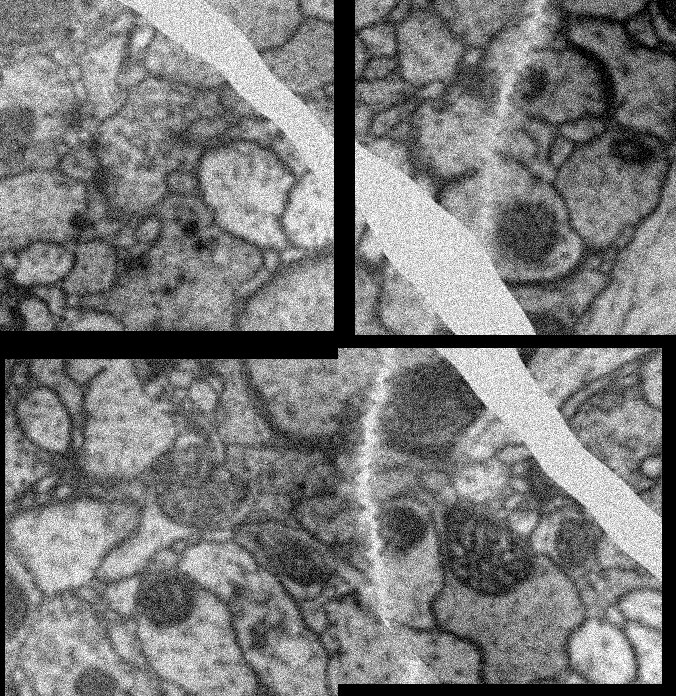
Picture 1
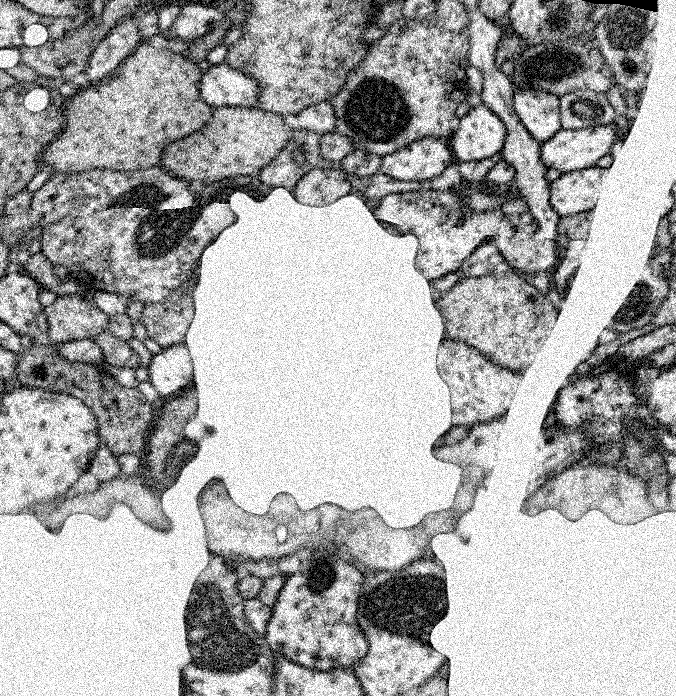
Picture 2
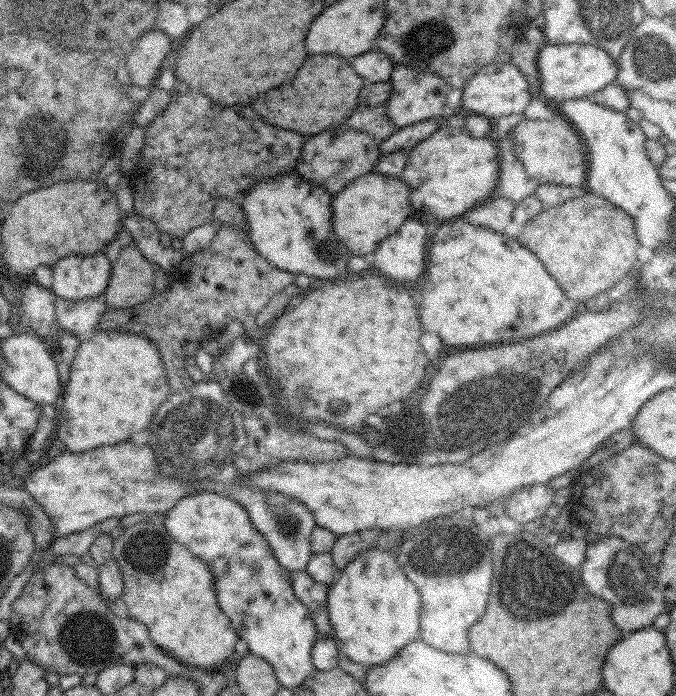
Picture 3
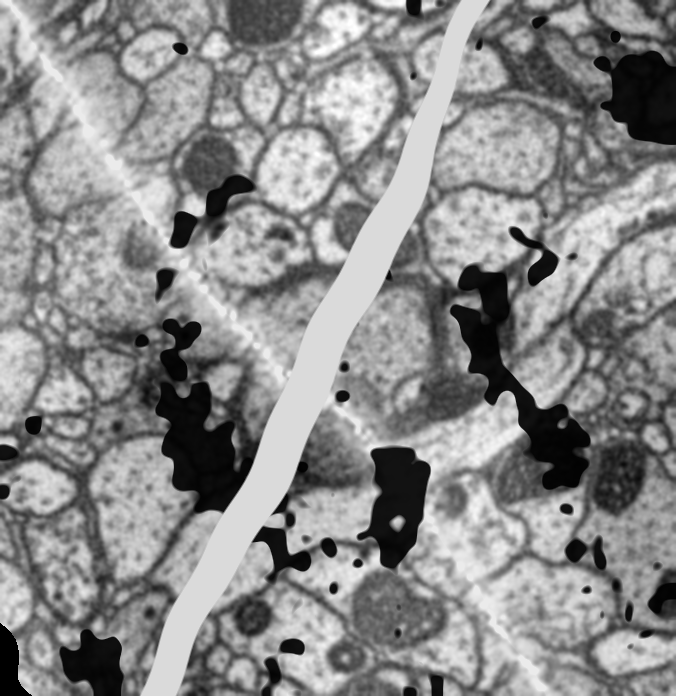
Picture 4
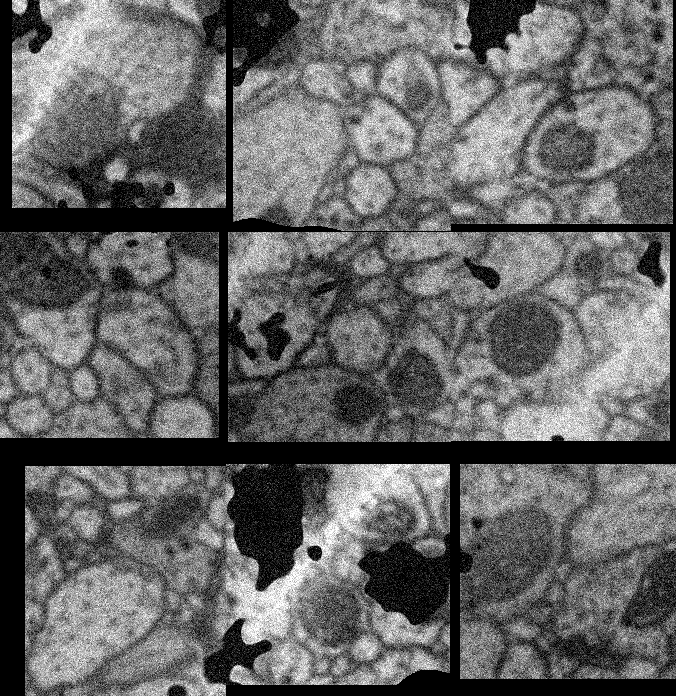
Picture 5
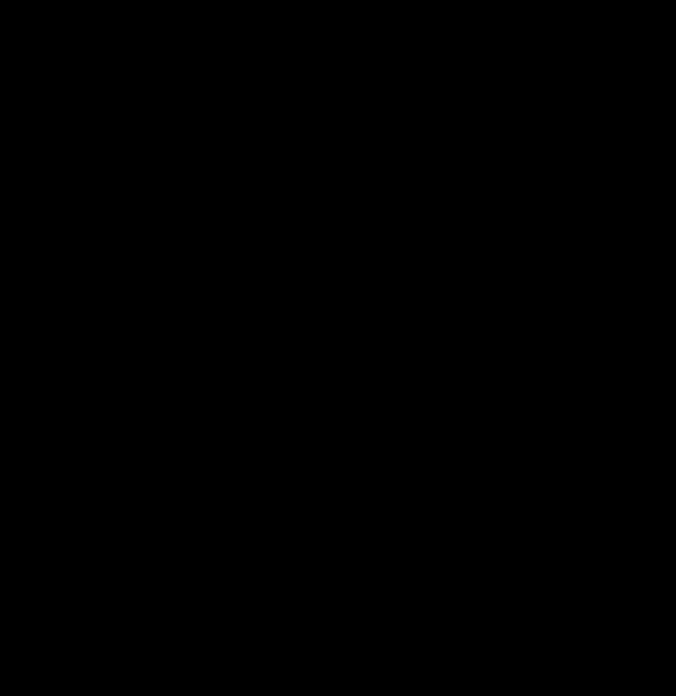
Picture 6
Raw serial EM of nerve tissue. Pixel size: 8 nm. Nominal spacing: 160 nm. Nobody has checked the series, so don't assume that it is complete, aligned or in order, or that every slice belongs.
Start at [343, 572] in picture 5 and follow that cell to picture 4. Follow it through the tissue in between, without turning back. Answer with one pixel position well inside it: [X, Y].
[285, 692]

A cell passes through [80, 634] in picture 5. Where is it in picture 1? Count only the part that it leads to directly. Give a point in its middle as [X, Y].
[131, 422]

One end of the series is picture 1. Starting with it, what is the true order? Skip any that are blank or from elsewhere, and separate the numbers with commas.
1, 3, 4, 2, 5

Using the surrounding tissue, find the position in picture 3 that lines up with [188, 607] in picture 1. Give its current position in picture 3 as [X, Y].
[173, 567]

